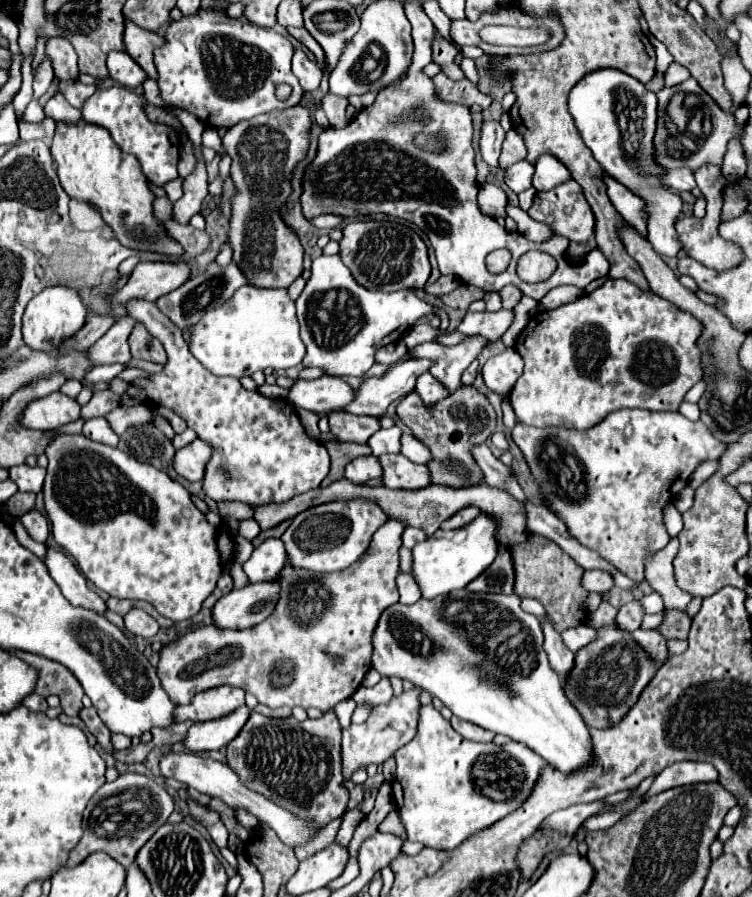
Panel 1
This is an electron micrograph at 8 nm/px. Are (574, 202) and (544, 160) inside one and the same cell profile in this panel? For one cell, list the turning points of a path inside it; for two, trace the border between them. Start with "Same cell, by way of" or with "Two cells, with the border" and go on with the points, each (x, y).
Two cells, with the border (538, 192), (544, 192), (549, 191), (550, 189), (555, 189), (558, 185), (564, 184), (571, 178)

